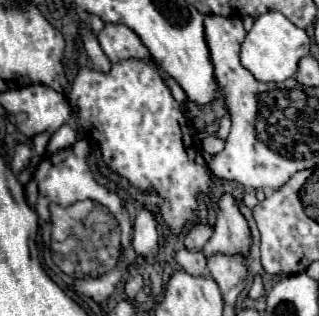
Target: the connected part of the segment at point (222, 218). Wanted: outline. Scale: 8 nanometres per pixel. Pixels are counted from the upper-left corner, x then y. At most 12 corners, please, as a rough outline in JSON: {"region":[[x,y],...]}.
{"region":[[230,194],[216,202],[204,254],[248,256],[250,234]]}

